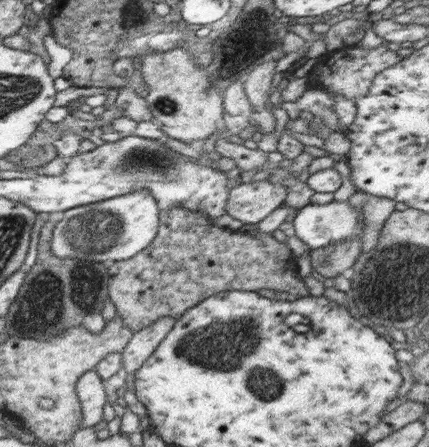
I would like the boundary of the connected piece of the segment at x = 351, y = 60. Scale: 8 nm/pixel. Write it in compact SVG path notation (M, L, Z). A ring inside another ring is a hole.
M386 42L376 48L365 49L358 46L346 46L345 49L338 49L337 51L324 50L317 55L318 62L312 70L312 76L314 76L318 90L324 91L330 97L335 94L342 94L342 96L353 101L368 94L372 81L377 74L402 61L402 58L395 51L387 47Z

